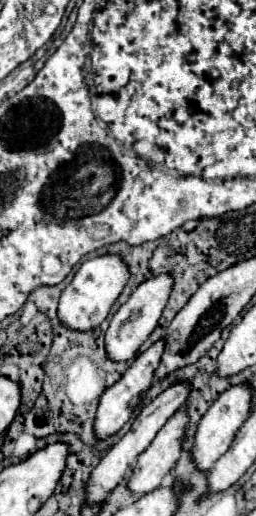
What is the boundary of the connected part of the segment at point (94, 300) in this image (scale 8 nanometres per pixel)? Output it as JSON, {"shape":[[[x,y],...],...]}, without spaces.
{"shape":[[[113,254],[97,256],[83,262],[71,284],[61,292],[57,306],[57,316],[61,324],[77,332],[87,332],[97,328],[107,318],[111,306],[123,292],[127,278],[129,278],[129,270],[125,270],[125,262],[121,262],[121,258],[113,258]]]}

